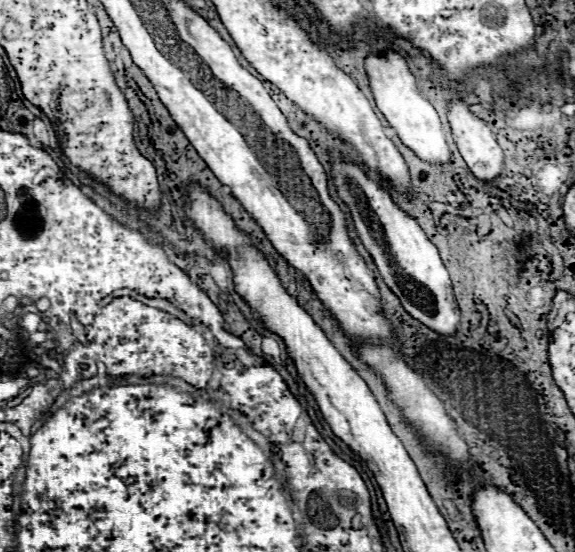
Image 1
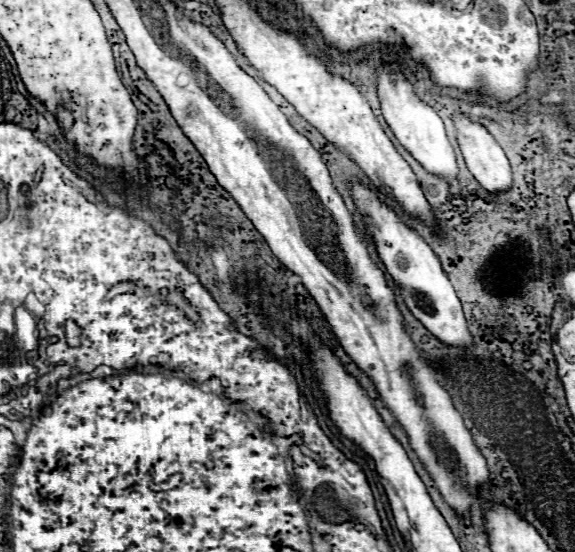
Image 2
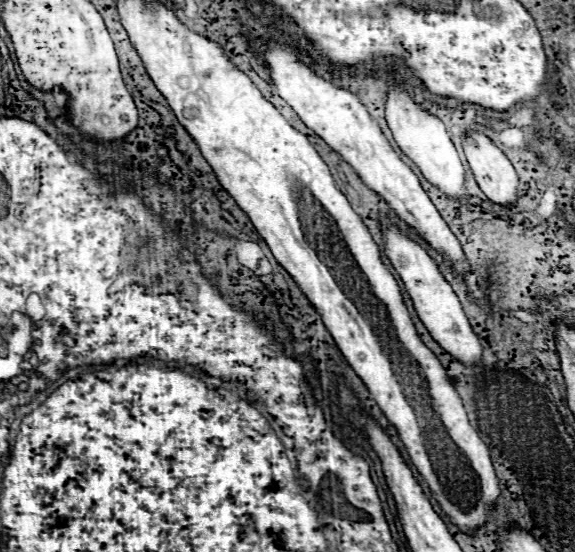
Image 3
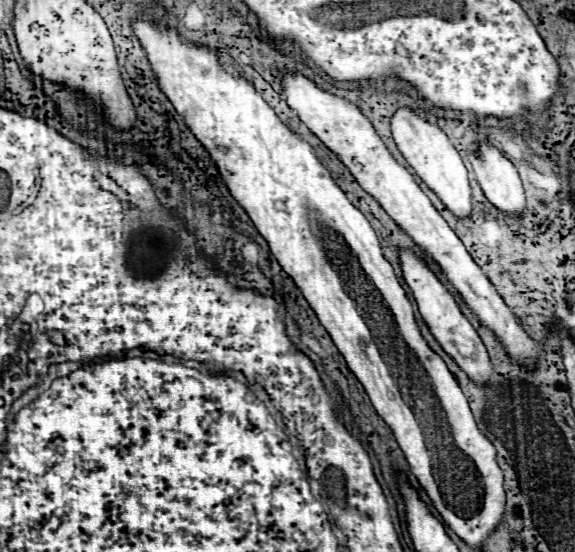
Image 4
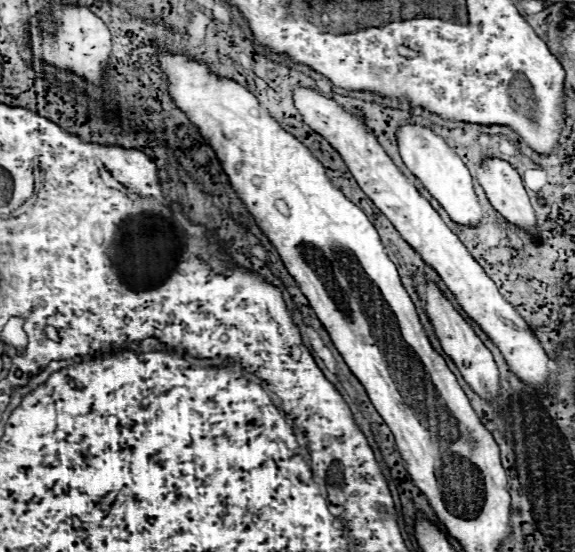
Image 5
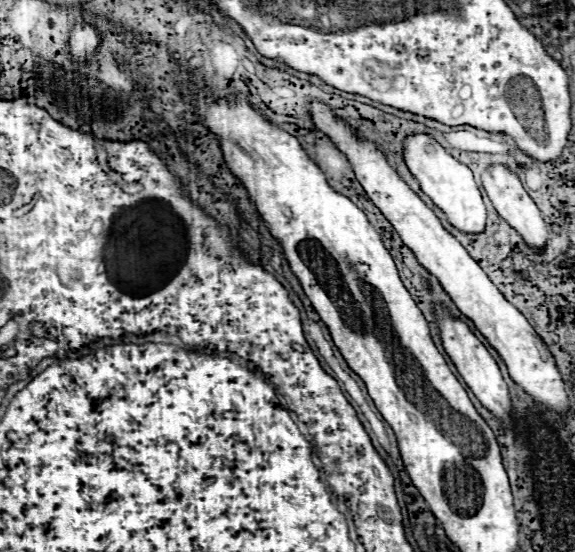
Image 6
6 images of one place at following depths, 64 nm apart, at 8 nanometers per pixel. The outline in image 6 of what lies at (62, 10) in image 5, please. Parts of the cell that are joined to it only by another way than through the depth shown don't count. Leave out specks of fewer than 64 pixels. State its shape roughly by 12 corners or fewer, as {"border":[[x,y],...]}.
{"border":[[78,24],[70,36],[70,52],[78,60],[100,46],[100,34],[90,24]]}

